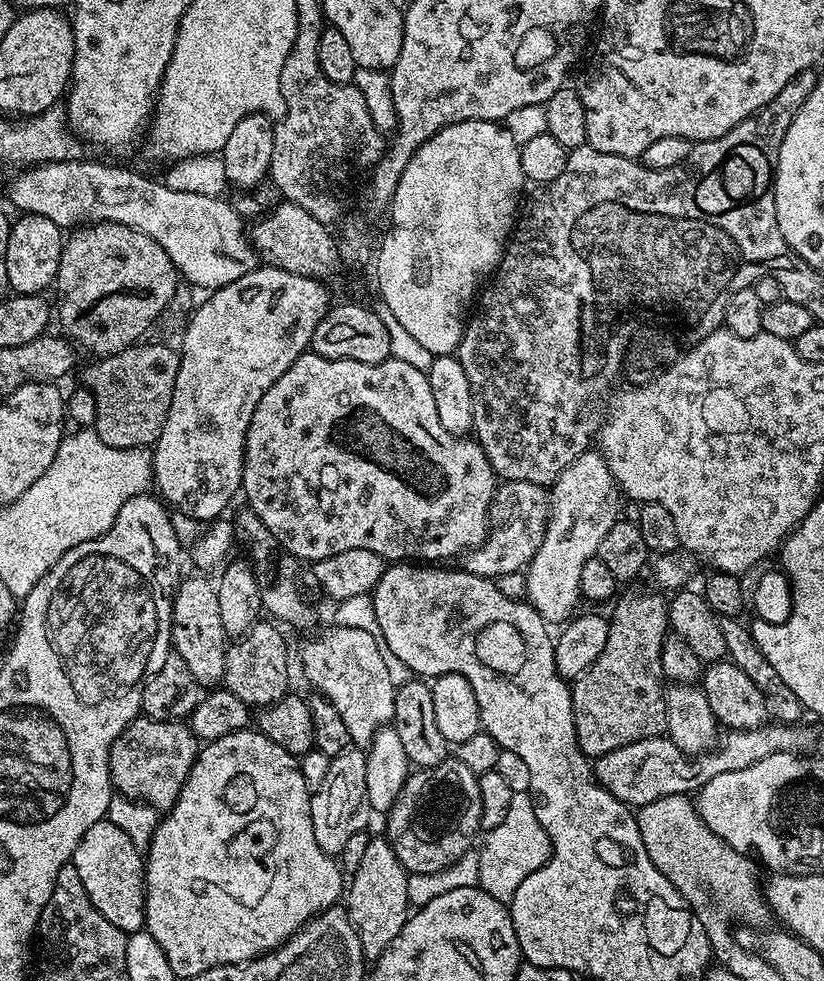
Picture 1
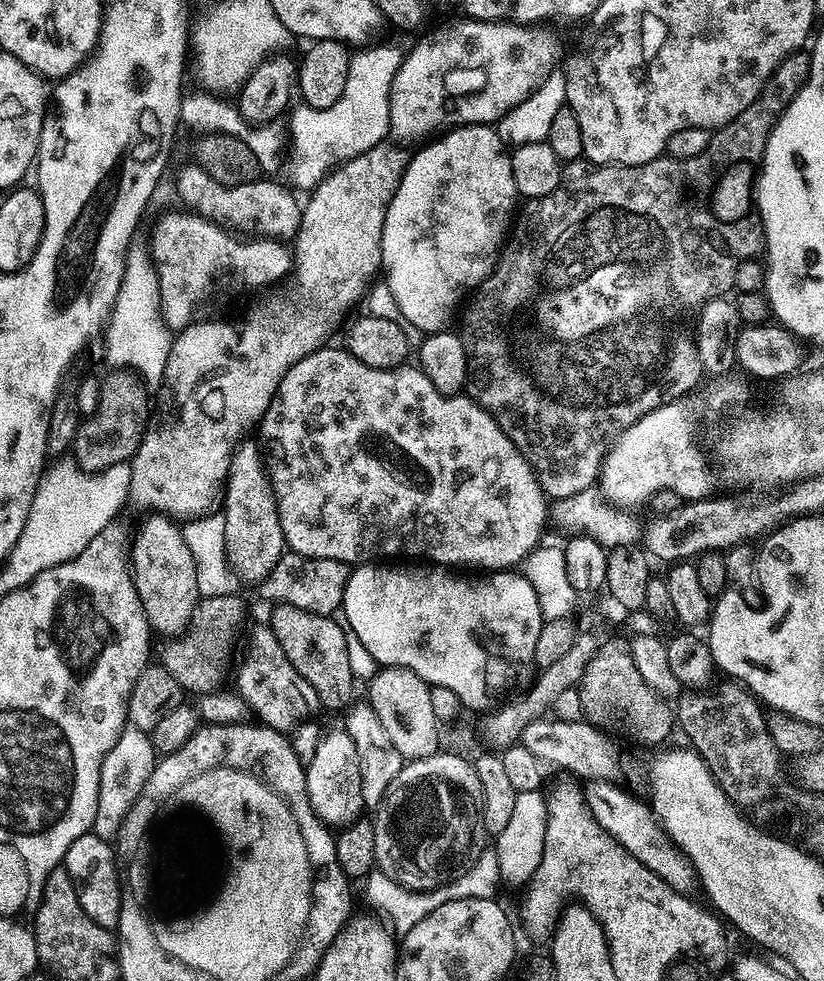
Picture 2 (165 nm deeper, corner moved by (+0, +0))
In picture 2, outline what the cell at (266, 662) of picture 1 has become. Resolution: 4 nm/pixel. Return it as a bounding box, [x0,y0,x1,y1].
[162,594,248,694]

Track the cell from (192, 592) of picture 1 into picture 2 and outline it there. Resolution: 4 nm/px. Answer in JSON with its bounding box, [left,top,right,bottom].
[134,514,202,638]

